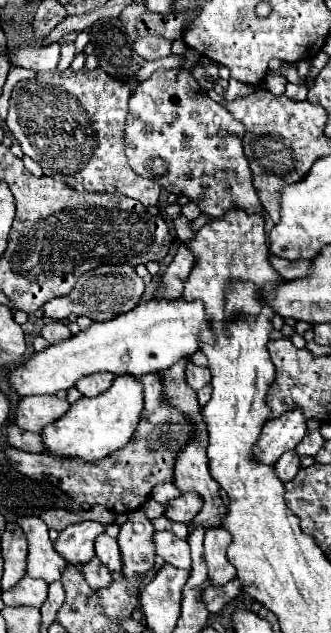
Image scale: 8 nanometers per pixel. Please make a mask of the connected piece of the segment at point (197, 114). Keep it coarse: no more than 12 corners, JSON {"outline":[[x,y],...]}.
{"outline":[[191,71],[129,97],[137,175],[213,219],[261,211],[243,125]]}

